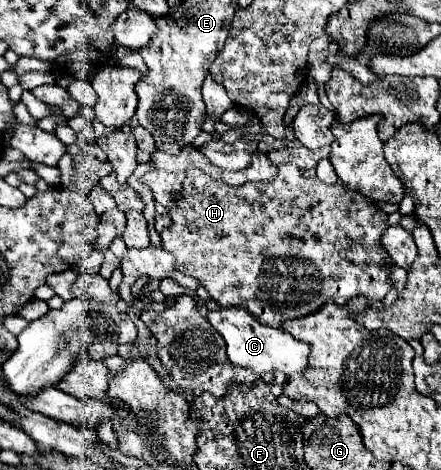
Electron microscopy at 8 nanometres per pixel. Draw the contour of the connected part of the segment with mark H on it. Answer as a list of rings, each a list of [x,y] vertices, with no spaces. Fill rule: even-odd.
[[[280,164],[278,174],[272,182],[248,182],[242,186],[228,186],[226,182],[214,180],[198,168],[190,168],[190,170],[186,170],[186,178],[182,182],[182,194],[176,200],[176,208],[172,208],[168,214],[170,214],[172,224],[162,230],[160,238],[162,238],[162,246],[174,256],[174,268],[196,278],[198,284],[206,288],[208,296],[216,304],[220,304],[220,306],[240,304],[242,308],[246,308],[254,318],[258,318],[266,326],[280,328],[280,324],[284,320],[302,318],[310,312],[316,312],[328,300],[332,300],[336,306],[344,306],[348,300],[352,300],[356,296],[364,296],[366,302],[370,306],[374,306],[376,302],[382,302],[384,296],[392,290],[390,270],[386,266],[386,260],[388,260],[386,250],[382,250],[382,246],[376,250],[376,238],[380,238],[384,228],[388,226],[388,222],[386,222],[388,216],[380,208],[376,208],[368,198],[364,198],[360,192],[346,192],[346,188],[342,188],[342,184],[330,186],[330,184],[320,182],[318,178],[304,178],[302,172],[298,168],[294,168],[294,164]]]

